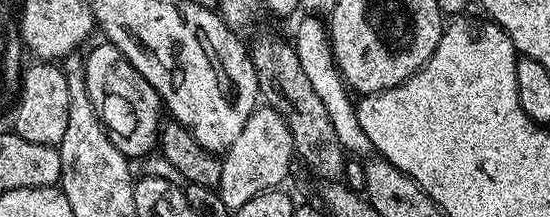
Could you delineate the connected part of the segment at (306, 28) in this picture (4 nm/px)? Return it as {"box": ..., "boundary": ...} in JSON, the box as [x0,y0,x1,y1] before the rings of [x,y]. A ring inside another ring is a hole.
{"box":[293,16,374,157],"boundary":[[[313,16],[303,19],[295,30],[293,43],[296,55],[299,56],[299,64],[302,65],[303,72],[306,73],[307,80],[311,83],[311,88],[318,93],[319,100],[322,101],[323,108],[326,109],[327,116],[331,119],[331,126],[335,130],[335,136],[338,137],[341,146],[344,147],[346,153],[354,157],[370,157],[374,151],[373,145],[363,128],[359,127],[356,103],[354,99],[351,100],[351,92],[338,72],[326,23]]]}

